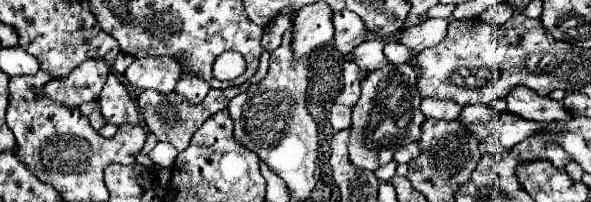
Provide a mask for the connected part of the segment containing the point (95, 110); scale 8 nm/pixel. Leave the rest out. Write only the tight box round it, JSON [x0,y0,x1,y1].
[79,100,105,130]

